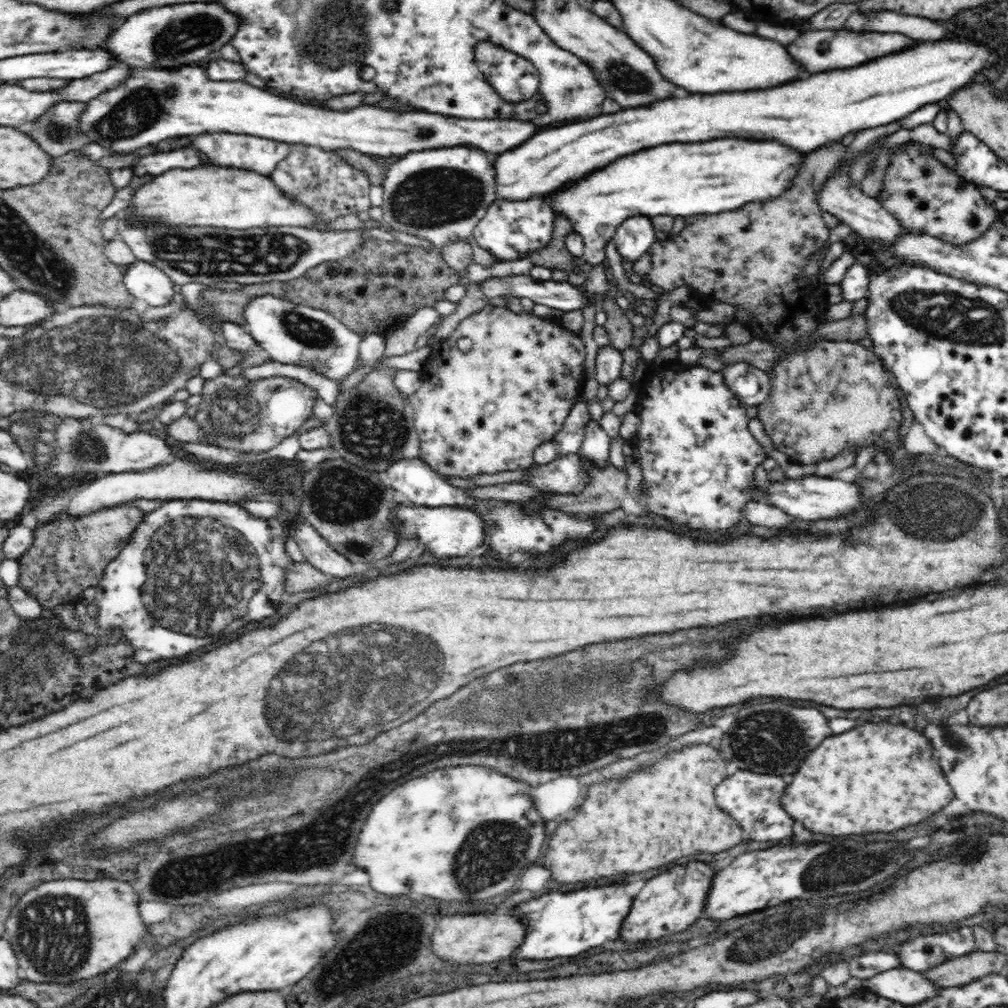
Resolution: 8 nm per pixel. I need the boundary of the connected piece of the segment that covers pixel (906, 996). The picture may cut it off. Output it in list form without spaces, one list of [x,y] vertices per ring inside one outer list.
[[[896,968],[896,970],[881,972],[872,978],[864,979],[862,984],[878,996],[905,1005],[912,1005],[928,1000],[928,998],[934,998],[943,989],[934,985],[922,973],[908,970],[908,968]]]

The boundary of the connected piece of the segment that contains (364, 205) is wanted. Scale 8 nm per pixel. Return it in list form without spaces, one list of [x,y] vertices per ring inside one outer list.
[[[290,145],[290,154],[274,168],[272,182],[284,193],[284,197],[304,205],[319,216],[321,222],[332,222],[346,214],[358,214],[371,207],[372,186],[368,177],[348,165],[340,156],[316,146]]]

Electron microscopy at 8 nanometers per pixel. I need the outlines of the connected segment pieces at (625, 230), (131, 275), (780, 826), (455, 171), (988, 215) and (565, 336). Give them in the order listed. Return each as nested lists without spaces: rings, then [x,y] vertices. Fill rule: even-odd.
[[[642,215],[626,218],[618,225],[613,238],[620,256],[632,264],[657,242],[651,217]]]
[[[134,260],[123,274],[129,294],[147,306],[168,304],[177,289],[163,270],[149,261]]]
[[[740,770],[722,782],[714,790],[714,796],[716,796],[716,806],[728,812],[742,826],[742,830],[746,830],[750,842],[778,842],[794,834],[792,830],[794,820],[782,810],[780,804],[784,790],[786,782],[780,776],[760,776],[754,772]]]
[[[475,147],[408,152],[385,166],[382,187],[382,221],[400,233],[425,238],[439,248],[471,236],[476,223],[498,199],[492,162],[486,152]]]
[[[916,142],[908,143],[912,144],[889,156],[882,185],[883,189],[887,189],[887,198],[883,200],[882,205],[912,234],[941,237],[953,245],[961,245],[979,237],[1000,214],[994,204],[985,202],[980,191],[972,185],[960,184],[960,180],[956,180],[956,175],[948,176],[948,168],[926,150],[928,146]]]
[[[488,303],[479,312],[456,324],[448,336],[432,346],[420,372],[424,386],[406,396],[420,439],[419,458],[443,477],[469,479],[478,474],[528,469],[536,448],[552,441],[562,430],[584,378],[584,360],[585,350],[574,348],[574,334],[562,330],[556,320],[542,320],[532,312],[516,314],[500,304],[496,307]],[[465,336],[472,340],[472,347],[463,352],[456,346],[456,340]]]

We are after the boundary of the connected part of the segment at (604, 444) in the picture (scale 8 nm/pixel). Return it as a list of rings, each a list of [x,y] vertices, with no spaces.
[[[590,420],[586,426],[580,453],[585,460],[595,464],[595,468],[604,468],[609,464],[611,440],[598,422]]]

